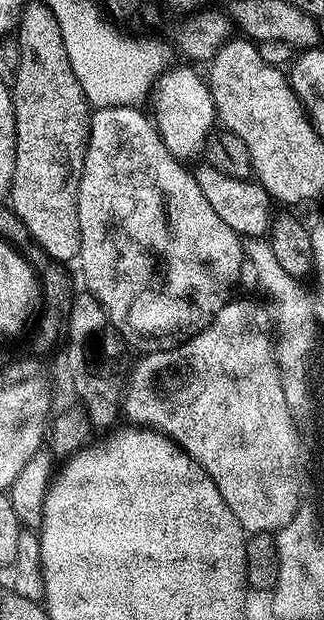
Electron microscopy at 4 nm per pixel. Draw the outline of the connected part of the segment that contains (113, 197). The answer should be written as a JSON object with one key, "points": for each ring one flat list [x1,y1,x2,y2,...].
{"points":[[107,104,102,108,96,109,91,116,91,135,87,141,87,151,85,152,85,164,83,165,83,171,81,172,81,184,79,185,79,199,77,200,77,216,79,217,79,223,81,224,81,248,79,249,79,257,77,259,77,267,83,273,83,282,88,291,95,295,95,298,105,308,105,312,109,316,111,323,119,329,119,335,125,340,129,340,132,347,140,346,140,351,150,352,152,350,168,350,174,346,181,345,182,342,189,341,193,336,197,336,202,330,207,329,211,325,211,321,217,316,217,312,221,312,221,308,232,301,233,294,231,294,231,285,239,278,239,273,242,272,243,266,245,270,245,259,243,256,243,243,240,235,233,232,233,228,229,228,229,224,225,224,225,220,221,220,221,216,217,216,217,212,213,212,213,208,209,205,209,200,205,200,204,194,201,192,201,188,197,188,197,180,194,173,190,169,186,170,184,163,180,159,175,158,169,152,169,148,165,148,165,144,161,140,158,130,155,128,155,123,150,117,147,118,131,104]]}

